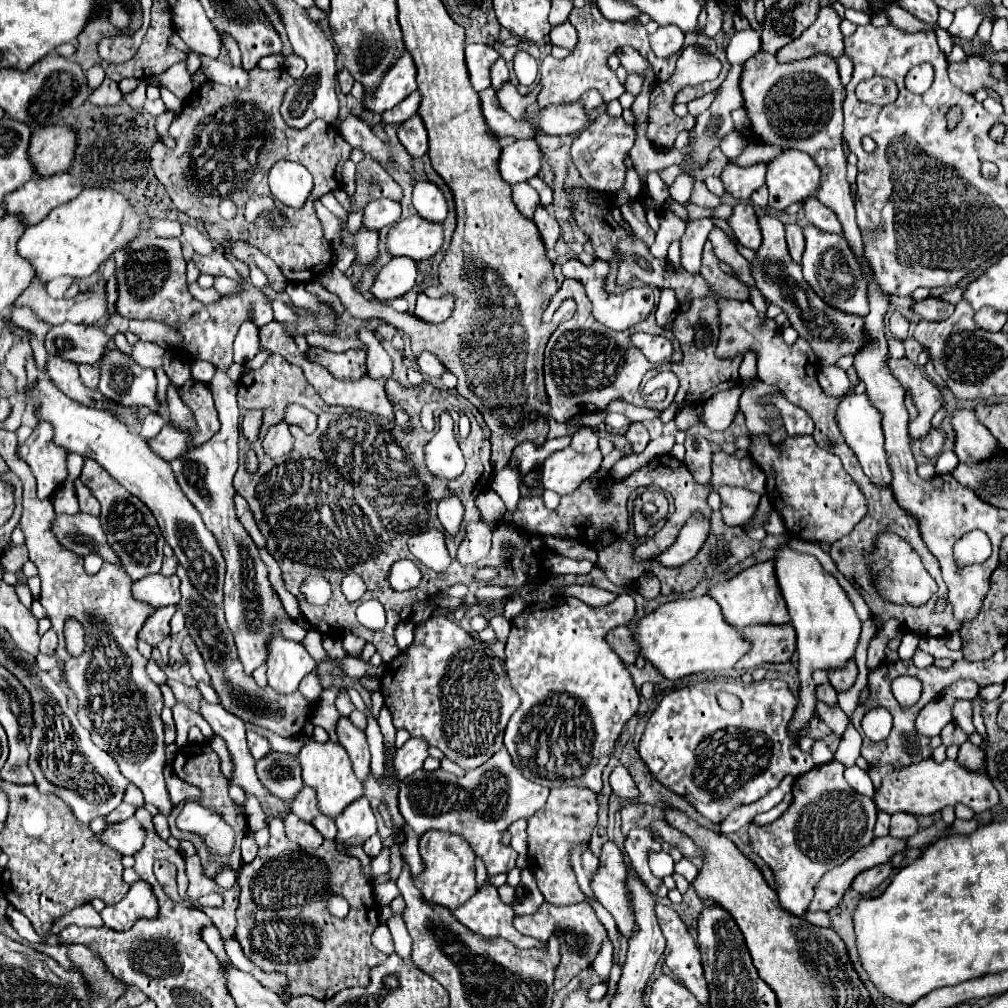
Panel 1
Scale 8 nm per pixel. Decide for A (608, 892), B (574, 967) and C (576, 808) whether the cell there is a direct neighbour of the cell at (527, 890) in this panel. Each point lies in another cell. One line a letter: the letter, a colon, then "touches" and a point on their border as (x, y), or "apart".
A: apart
B: touches (531, 913)
C: touches (536, 884)

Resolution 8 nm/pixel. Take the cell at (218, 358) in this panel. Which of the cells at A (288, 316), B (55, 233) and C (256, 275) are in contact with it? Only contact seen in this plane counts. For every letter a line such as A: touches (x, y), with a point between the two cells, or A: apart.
A: touches (271, 308)
B: touches (129, 243)
C: touches (253, 284)

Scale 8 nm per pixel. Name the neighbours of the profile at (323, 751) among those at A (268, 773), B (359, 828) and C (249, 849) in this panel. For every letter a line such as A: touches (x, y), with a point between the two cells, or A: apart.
A: touches (301, 770)
B: touches (349, 804)
C: apart

